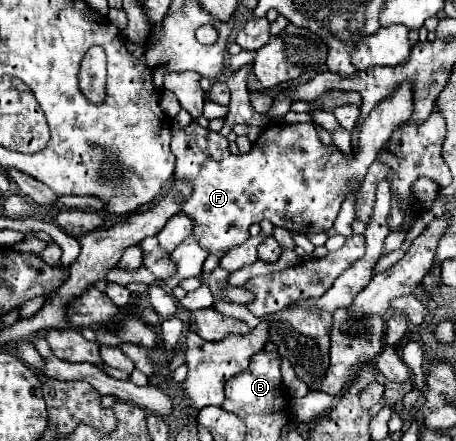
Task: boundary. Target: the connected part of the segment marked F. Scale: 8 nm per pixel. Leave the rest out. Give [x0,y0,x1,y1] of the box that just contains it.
[172,84,412,254]

